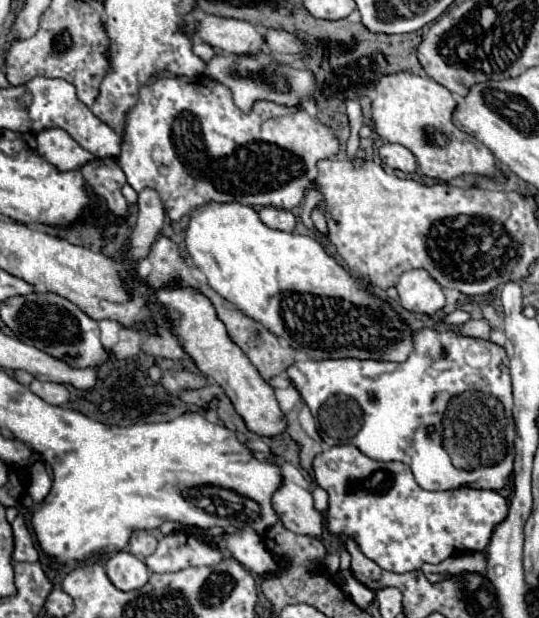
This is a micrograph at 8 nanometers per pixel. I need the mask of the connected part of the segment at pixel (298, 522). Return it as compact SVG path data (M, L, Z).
M284 480L284 484L272 496L272 504L280 514L280 522L296 534L322 538L324 532L324 514L314 508L312 494L298 484Z

